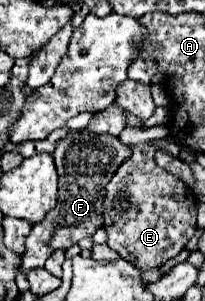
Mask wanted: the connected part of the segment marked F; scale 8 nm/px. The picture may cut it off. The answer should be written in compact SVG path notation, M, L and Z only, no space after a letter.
M68 133L56 143L54 163L60 175L58 183L58 203L48 215L36 223L26 239L26 253L22 255L20 269L28 273L30 269L44 267L44 261L56 251L66 251L84 237L94 235L104 225L104 199L106 185L110 183L116 169L132 155L130 145L118 141L116 135L90 135L90 133Z

